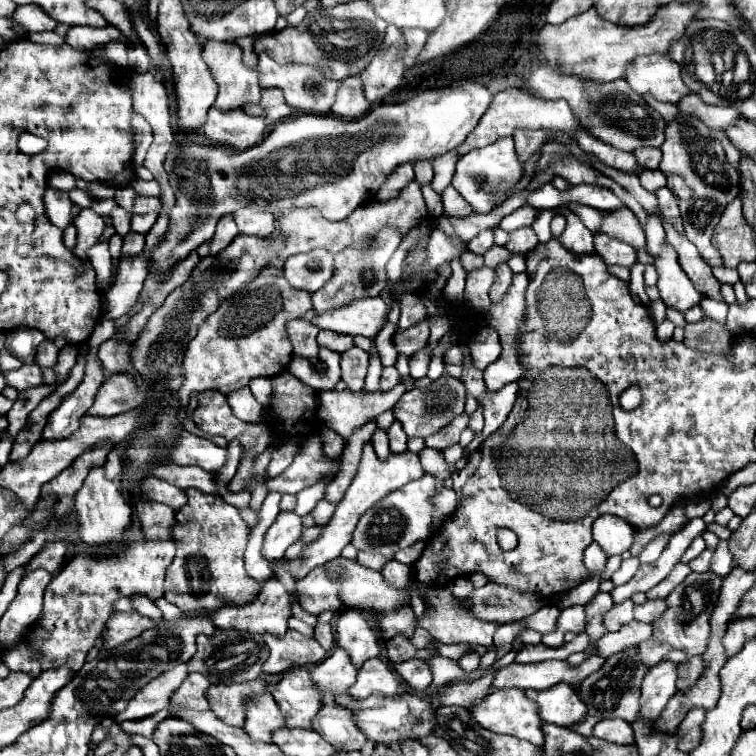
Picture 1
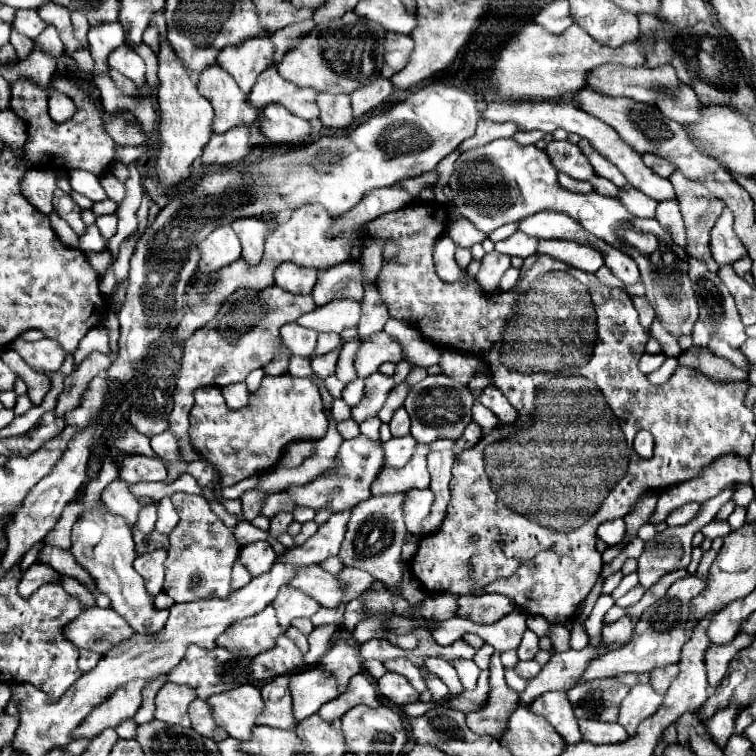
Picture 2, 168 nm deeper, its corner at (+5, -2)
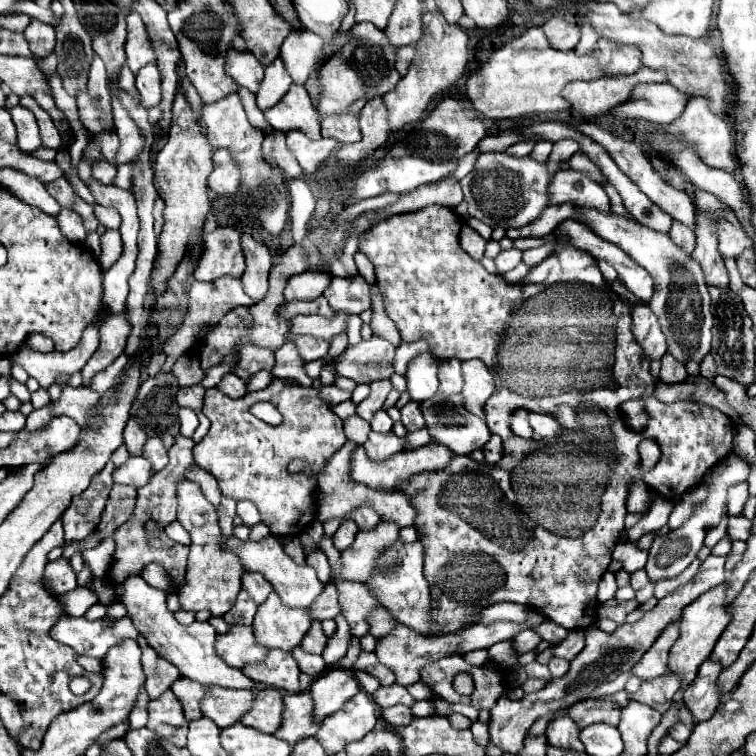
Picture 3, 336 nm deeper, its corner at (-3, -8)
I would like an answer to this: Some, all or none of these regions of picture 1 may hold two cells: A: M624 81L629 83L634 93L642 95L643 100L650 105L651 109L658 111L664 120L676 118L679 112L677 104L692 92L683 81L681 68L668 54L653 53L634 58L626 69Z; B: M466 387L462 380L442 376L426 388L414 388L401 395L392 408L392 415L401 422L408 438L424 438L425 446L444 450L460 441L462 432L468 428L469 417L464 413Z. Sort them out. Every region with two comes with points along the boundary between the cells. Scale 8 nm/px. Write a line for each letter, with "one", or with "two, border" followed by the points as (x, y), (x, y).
A: two, border (641, 94), (649, 93), (656, 100), (668, 101), (676, 105)
B: two, border (463, 413), (456, 415), (439, 431), (424, 438)

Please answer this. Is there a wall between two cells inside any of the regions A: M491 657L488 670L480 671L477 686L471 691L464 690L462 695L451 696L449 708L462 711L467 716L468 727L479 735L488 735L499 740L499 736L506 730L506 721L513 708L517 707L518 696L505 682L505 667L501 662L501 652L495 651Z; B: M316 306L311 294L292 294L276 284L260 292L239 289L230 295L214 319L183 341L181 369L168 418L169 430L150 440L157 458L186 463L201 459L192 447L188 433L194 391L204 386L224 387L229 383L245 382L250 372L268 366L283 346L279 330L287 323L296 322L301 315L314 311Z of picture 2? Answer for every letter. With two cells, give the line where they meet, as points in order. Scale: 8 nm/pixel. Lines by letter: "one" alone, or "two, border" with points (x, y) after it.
A: two, border (489, 669), (489, 693), (487, 700), (477, 710), (465, 714)
B: two, border (170, 430), (178, 441), (178, 454), (181, 459)

